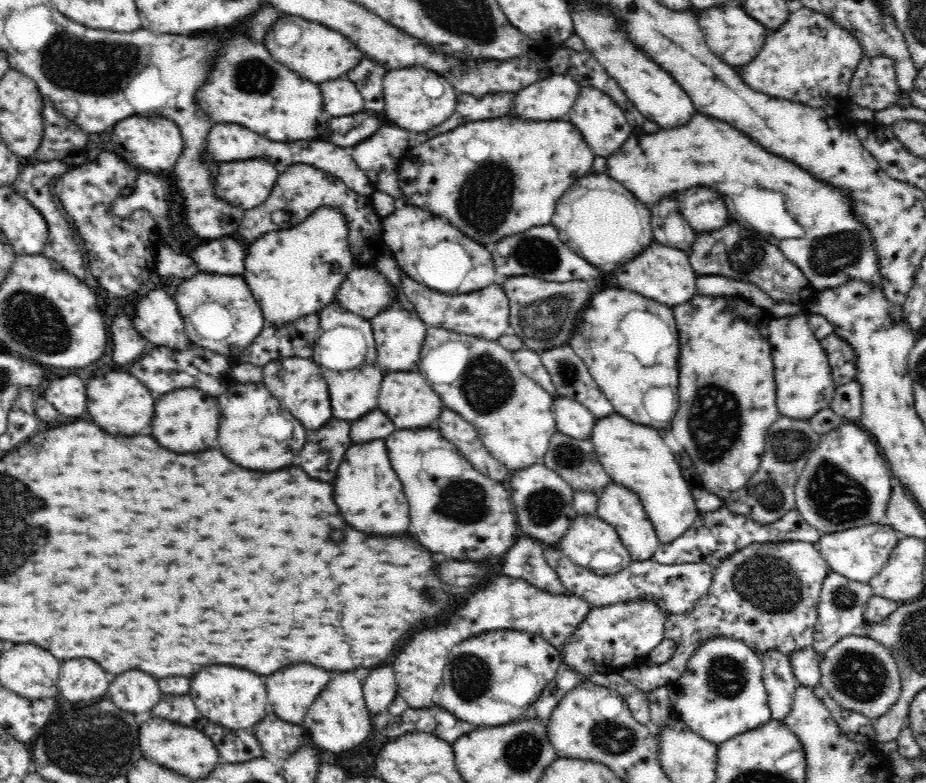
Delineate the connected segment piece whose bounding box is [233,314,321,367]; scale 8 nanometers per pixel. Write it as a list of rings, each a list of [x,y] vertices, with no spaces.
[[[318,314],[304,316],[284,326],[267,324],[254,342],[233,361],[264,367],[292,356],[311,359],[314,344],[320,335]]]

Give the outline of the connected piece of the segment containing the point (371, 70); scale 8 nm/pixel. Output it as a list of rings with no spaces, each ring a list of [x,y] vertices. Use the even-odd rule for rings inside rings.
[[[362,59],[354,68],[348,70],[345,77],[356,82],[356,88],[364,96],[366,102],[380,102],[382,100],[382,74],[386,68],[370,59]]]

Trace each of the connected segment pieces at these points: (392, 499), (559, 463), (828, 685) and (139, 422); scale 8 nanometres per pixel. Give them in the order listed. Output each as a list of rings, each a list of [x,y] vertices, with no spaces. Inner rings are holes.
[[[372,440],[366,444],[352,446],[346,452],[336,476],[338,478],[332,480],[334,502],[338,504],[342,518],[350,526],[366,534],[384,534],[384,536],[408,532],[410,526],[408,502],[404,498],[405,494],[402,494],[402,484],[390,466],[384,440]]]
[[[556,432],[551,436],[543,464],[550,470],[556,471],[556,474],[559,474],[574,491],[589,490],[599,494],[610,484],[611,478],[606,474],[602,463],[597,458],[596,448],[592,444],[591,439],[576,440]]]
[[[848,635],[833,644],[820,662],[820,684],[846,711],[856,711],[872,720],[884,716],[901,695],[900,671],[892,653],[868,635]]]
[[[108,372],[104,376],[90,378],[87,384],[87,400],[87,414],[94,416],[92,422],[96,422],[102,430],[116,436],[140,434],[144,428],[150,426],[154,414],[154,398],[150,390],[126,372]]]

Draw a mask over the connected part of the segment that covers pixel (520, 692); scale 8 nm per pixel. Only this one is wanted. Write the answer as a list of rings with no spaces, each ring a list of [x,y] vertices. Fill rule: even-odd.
[[[518,630],[484,632],[450,650],[438,704],[461,721],[476,726],[514,723],[554,681],[561,663],[559,650],[540,635]]]

